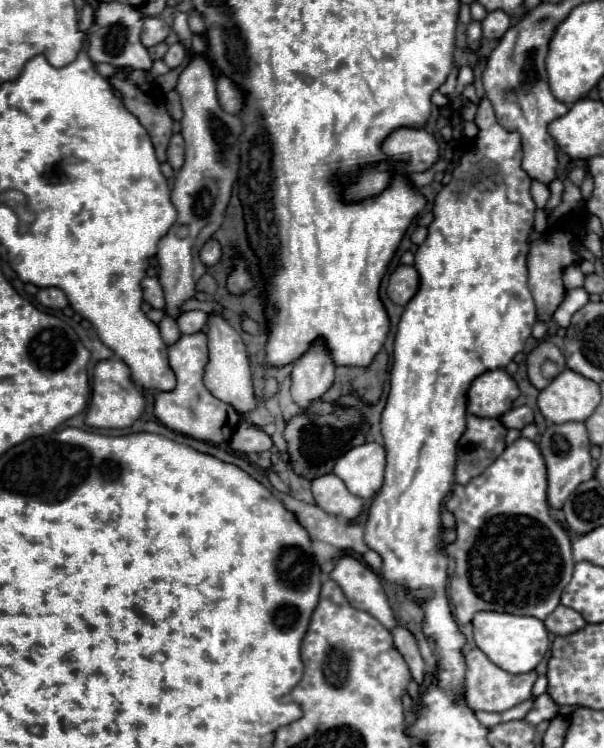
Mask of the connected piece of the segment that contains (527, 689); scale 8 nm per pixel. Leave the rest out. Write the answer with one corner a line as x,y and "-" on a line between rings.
472,648
466,662
466,702
472,710
502,712
502,694
532,694
536,670
510,674
492,664
484,652

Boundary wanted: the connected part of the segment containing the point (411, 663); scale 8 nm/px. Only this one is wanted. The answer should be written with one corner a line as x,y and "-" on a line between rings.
396,626
390,630
392,636
394,636
394,644
398,648
398,652
404,656
410,672
412,672
412,678
422,684
424,682
424,676
426,676
426,664
420,656
420,650
418,650
418,644
416,644
416,638
412,636
412,632
408,628
402,628
402,626

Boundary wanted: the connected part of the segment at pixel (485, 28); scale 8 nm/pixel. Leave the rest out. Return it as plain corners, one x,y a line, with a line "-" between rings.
502,10
488,12
488,16
482,20
482,34
488,40
500,40
508,28
510,28
510,18

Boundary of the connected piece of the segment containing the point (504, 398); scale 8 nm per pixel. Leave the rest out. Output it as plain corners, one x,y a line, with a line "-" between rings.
506,370
484,372
468,390
468,412
482,418
498,418
512,408
518,394
518,384

